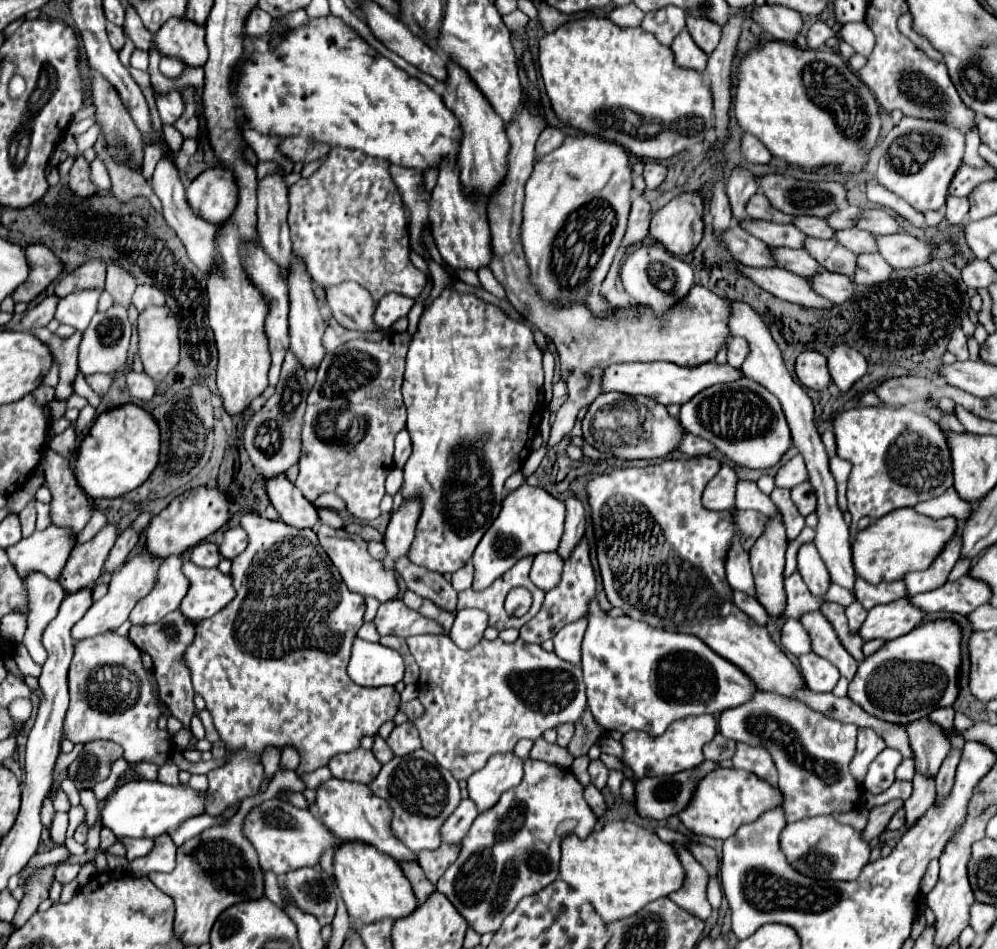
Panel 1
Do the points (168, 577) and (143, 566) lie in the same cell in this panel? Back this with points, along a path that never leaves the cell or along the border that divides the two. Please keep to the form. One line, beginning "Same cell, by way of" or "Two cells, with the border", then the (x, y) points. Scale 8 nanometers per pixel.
Two cells, with the border (128, 619), (133, 607), (153, 590), (154, 584), (157, 582), (159, 569), (164, 560)

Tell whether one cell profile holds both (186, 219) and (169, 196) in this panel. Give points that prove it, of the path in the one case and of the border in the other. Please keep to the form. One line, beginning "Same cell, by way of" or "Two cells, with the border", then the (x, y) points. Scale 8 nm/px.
Same cell, by way of (170, 205)

